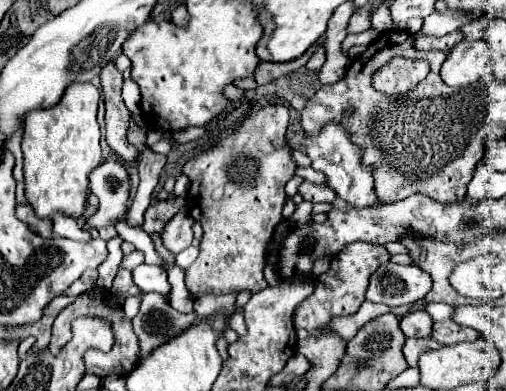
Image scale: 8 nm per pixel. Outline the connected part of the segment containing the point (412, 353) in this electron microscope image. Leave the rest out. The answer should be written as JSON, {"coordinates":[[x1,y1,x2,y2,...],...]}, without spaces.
{"coordinates":[[410,337,404,345,404,357,408,361,410,367,416,367,418,363,418,357,424,353,424,351,430,351,430,349,440,349,442,345,438,341,434,341,432,337,428,339,420,339,420,337]]}

